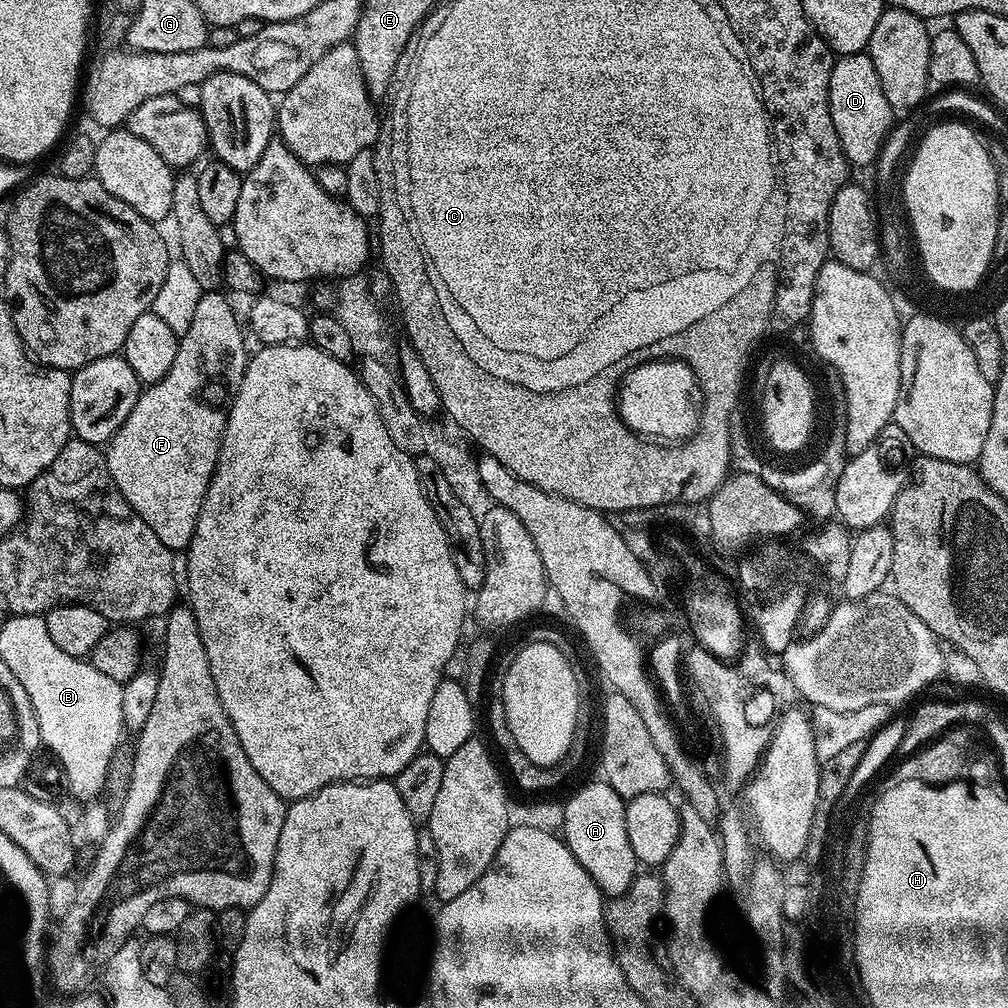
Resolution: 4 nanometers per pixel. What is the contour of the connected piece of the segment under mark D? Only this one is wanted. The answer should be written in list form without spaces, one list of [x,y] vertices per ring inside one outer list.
[[[867,51],[855,52],[849,56],[841,56],[833,63],[830,74],[830,118],[834,122],[834,130],[838,134],[838,142],[846,154],[849,165],[853,169],[870,169],[877,163],[880,148],[894,125],[894,110],[890,102],[886,102],[886,94],[882,94],[882,82],[878,82],[878,70],[874,70],[874,62],[868,57]]]

